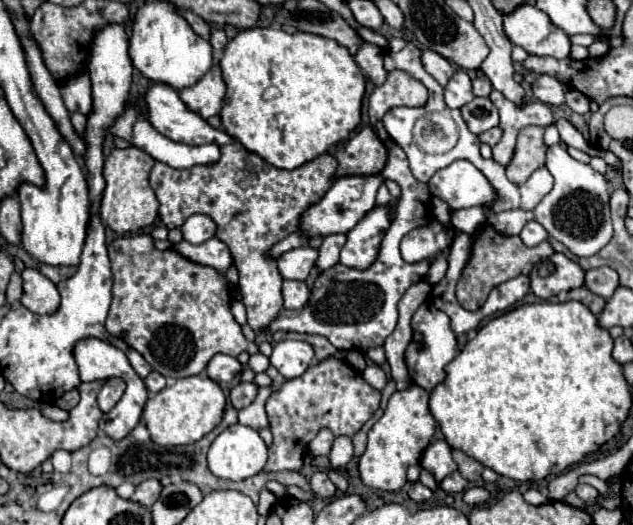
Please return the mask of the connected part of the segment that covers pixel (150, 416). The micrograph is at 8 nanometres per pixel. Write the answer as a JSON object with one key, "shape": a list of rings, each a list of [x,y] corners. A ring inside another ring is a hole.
{"shape":[[[194,375],[178,379],[174,385],[162,389],[162,393],[150,397],[148,403],[144,405],[142,421],[148,427],[154,443],[162,447],[190,445],[208,435],[222,421],[224,407],[226,395],[220,389],[220,385],[206,375]]]}

